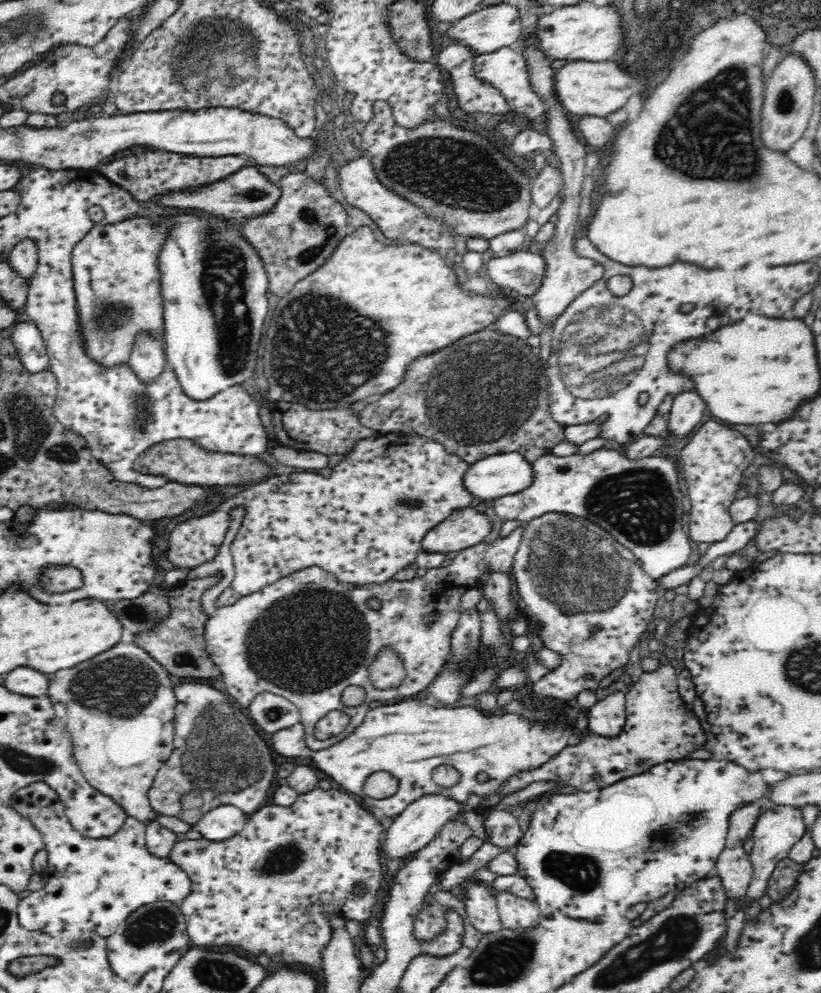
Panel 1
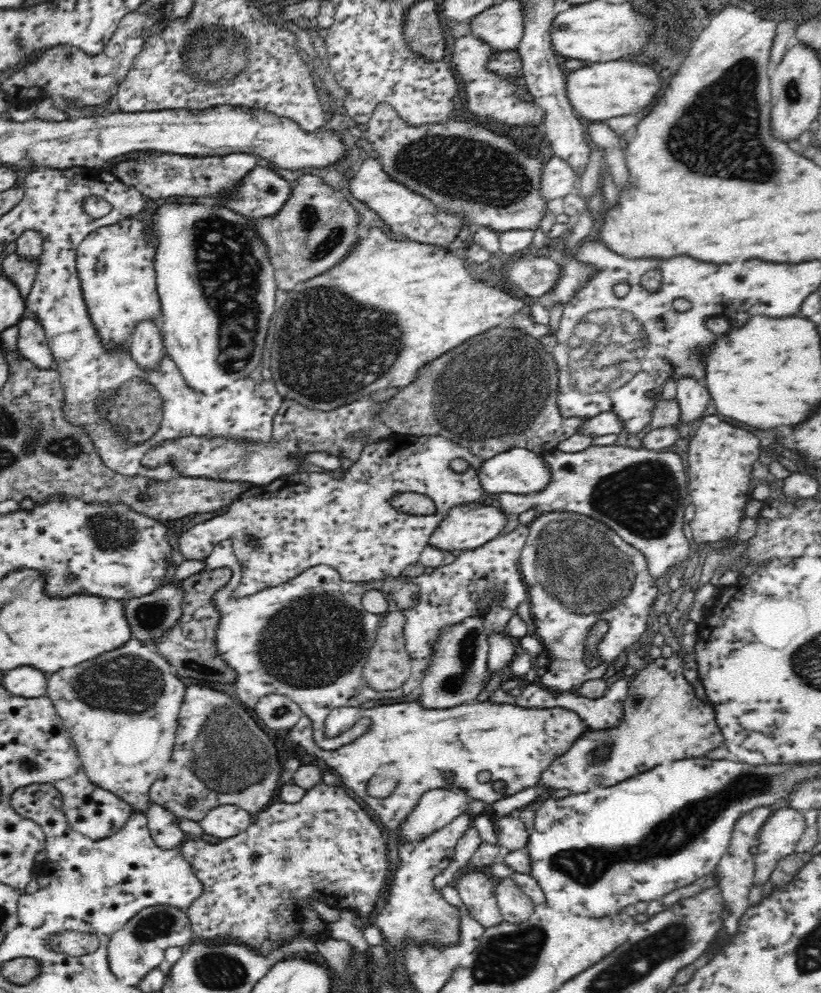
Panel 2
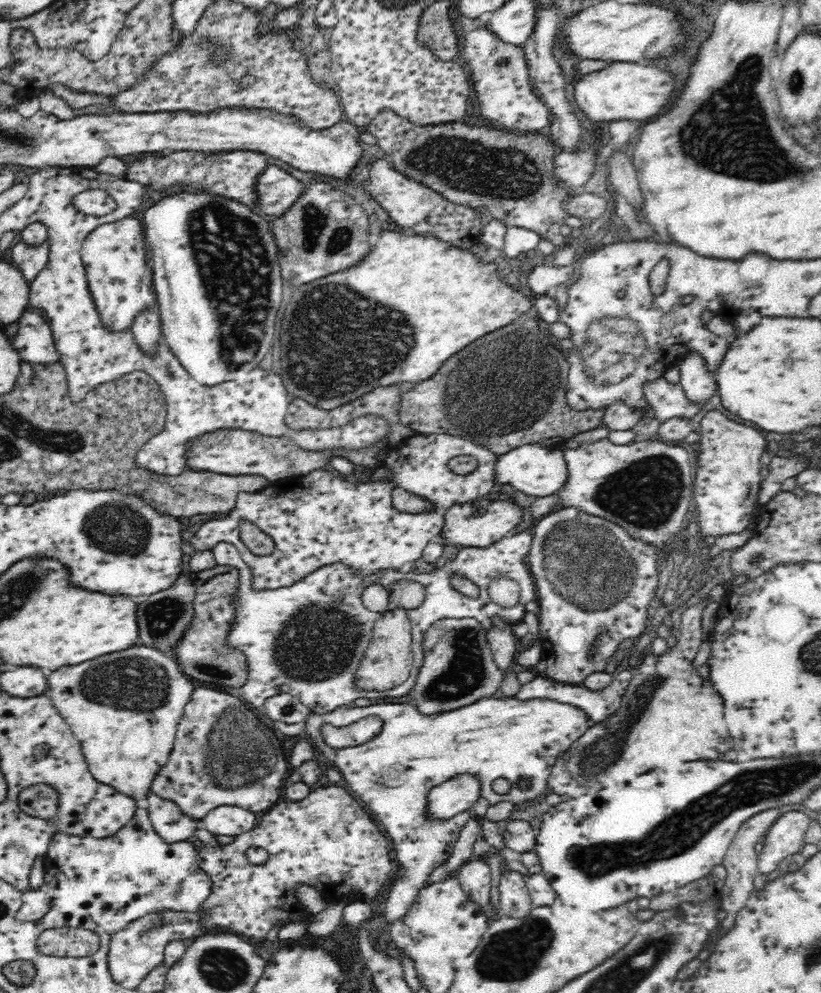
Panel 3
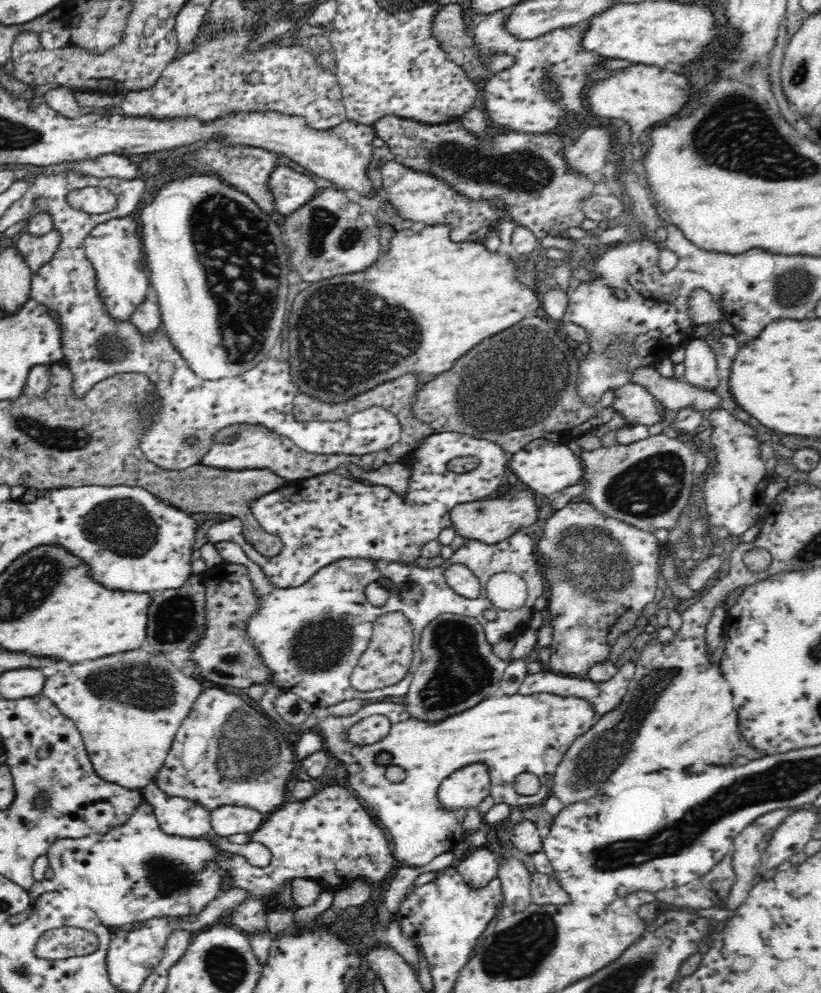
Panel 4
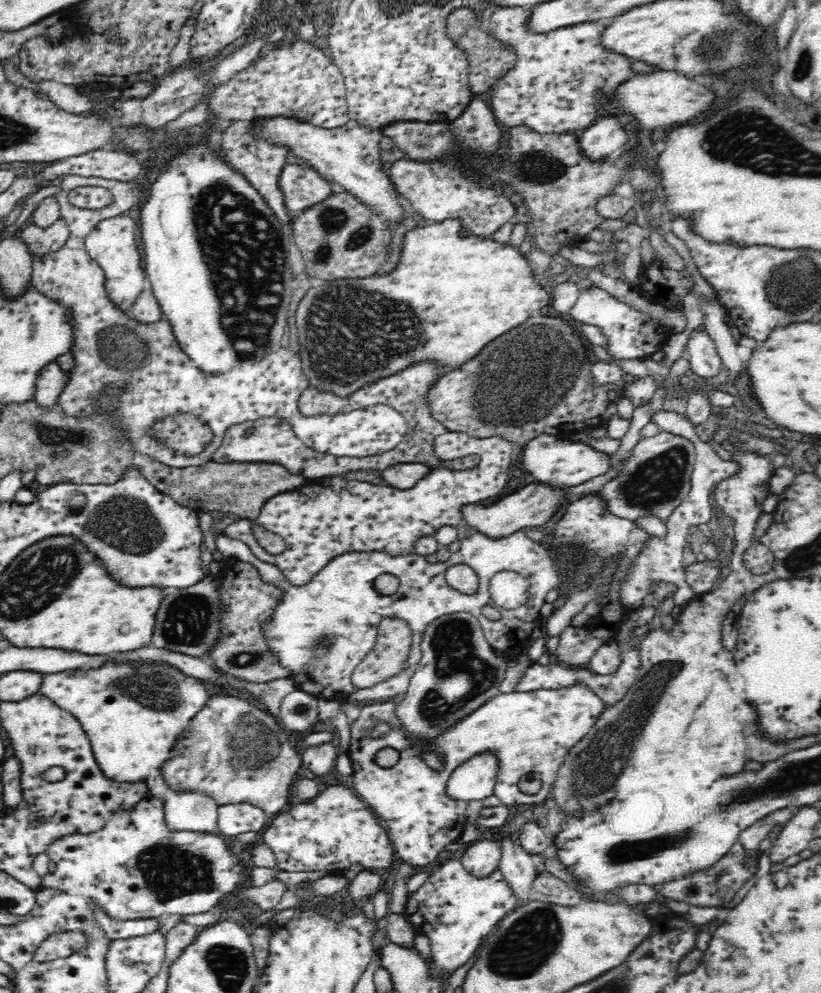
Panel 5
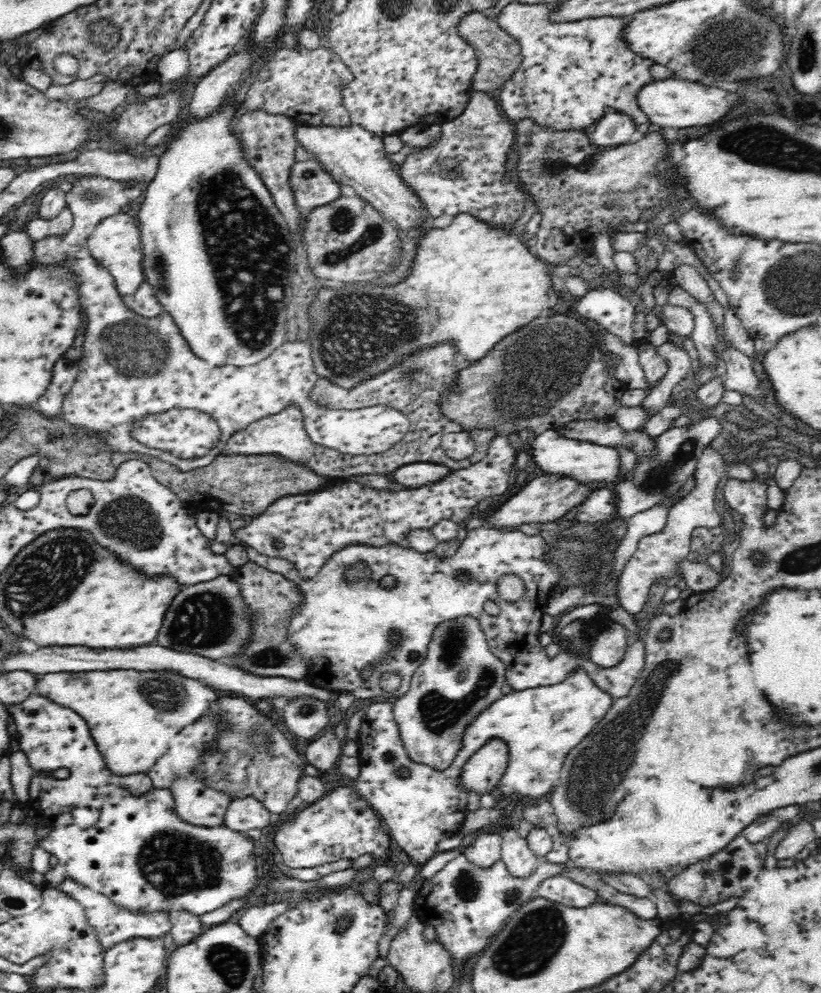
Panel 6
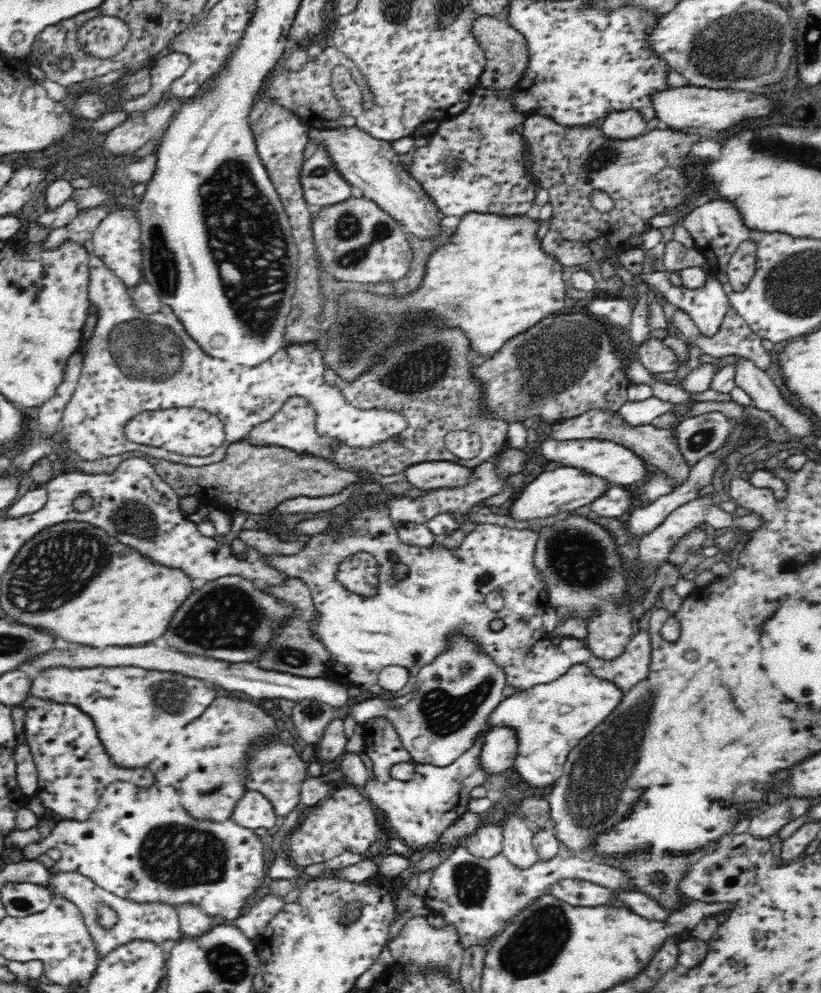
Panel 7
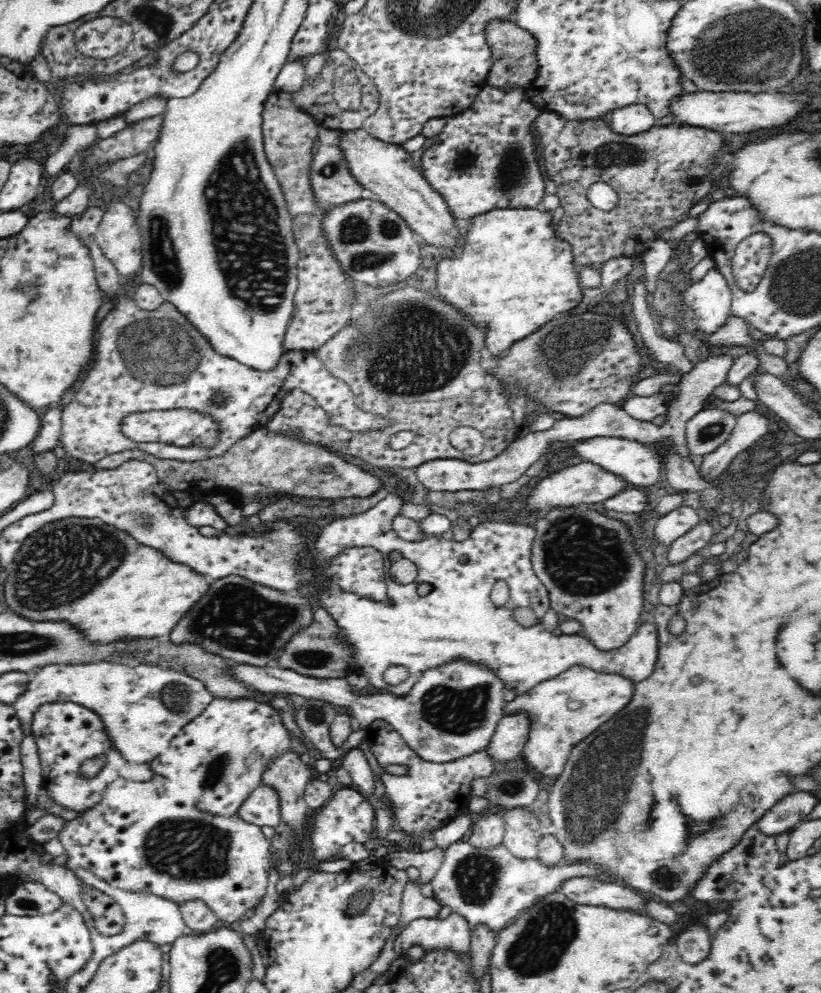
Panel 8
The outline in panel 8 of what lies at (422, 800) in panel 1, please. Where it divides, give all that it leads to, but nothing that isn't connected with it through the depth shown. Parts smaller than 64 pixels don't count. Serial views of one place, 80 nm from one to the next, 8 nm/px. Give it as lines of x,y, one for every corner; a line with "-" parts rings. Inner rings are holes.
516,711
504,715
494,732
490,753
498,760
513,759
528,743
532,726
530,722
532,717
528,711

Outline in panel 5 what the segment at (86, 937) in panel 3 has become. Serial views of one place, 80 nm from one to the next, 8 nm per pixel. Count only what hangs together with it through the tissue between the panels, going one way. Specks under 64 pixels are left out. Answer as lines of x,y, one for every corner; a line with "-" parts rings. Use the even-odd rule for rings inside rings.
64,932
48,936
33,956
34,963
51,962
63,956
68,958
73,952
82,950
86,944
85,934
81,932

